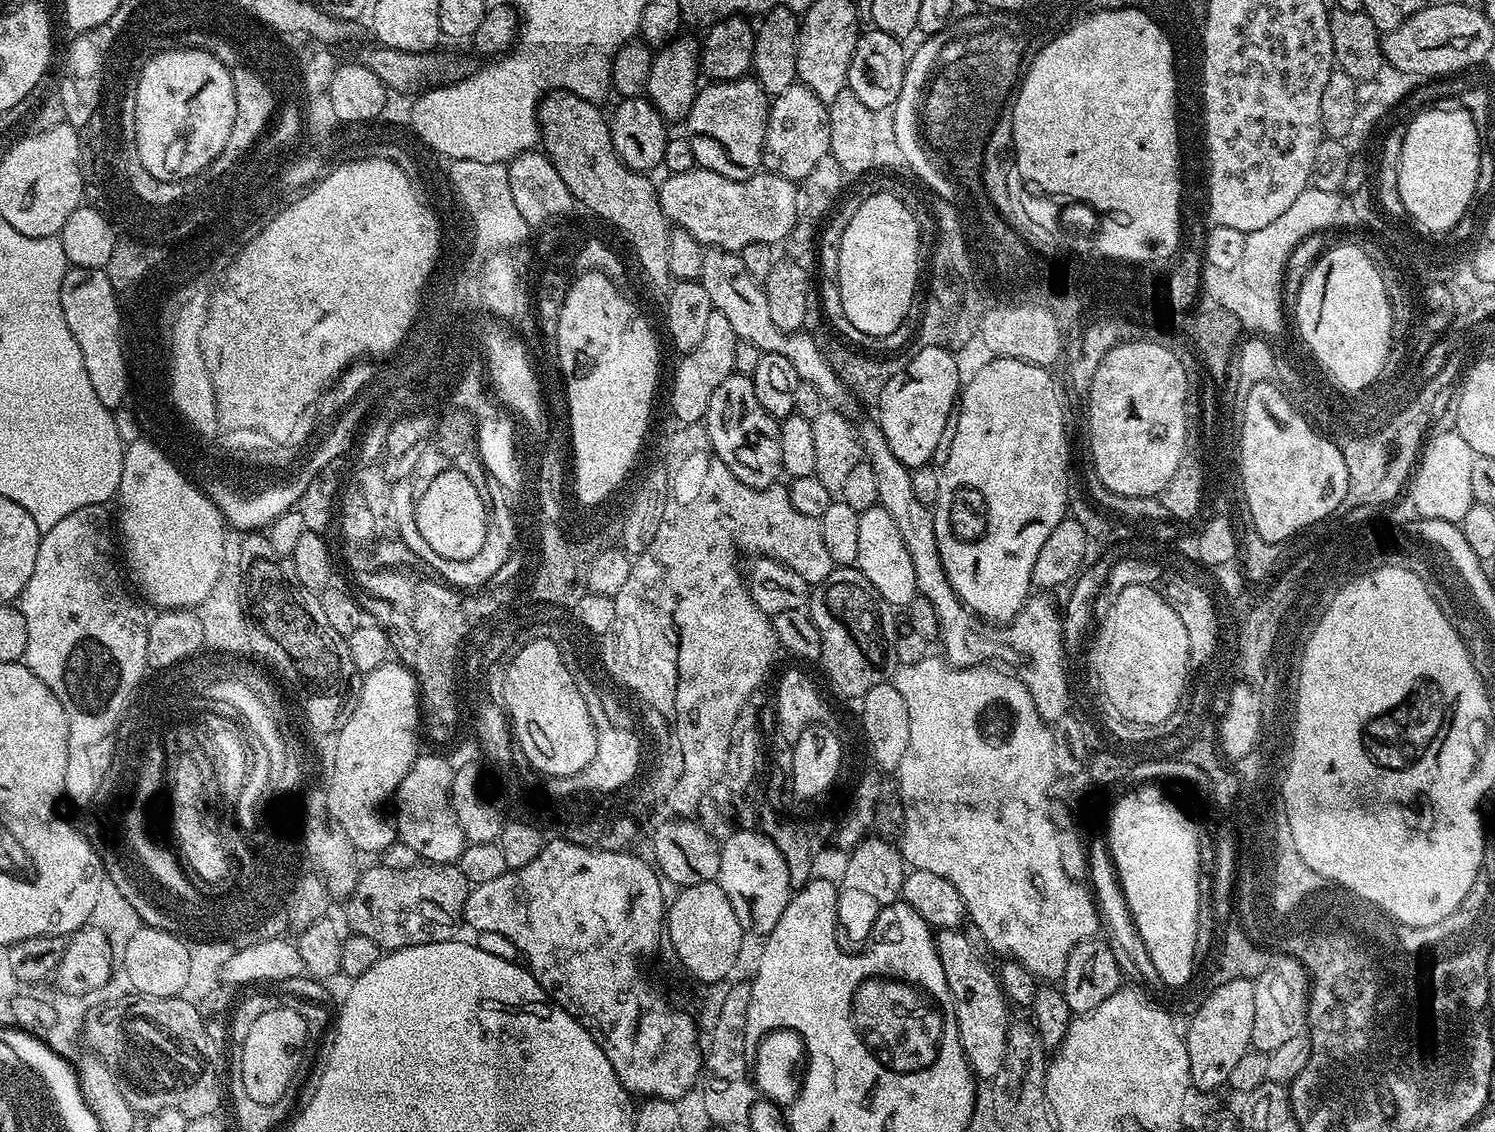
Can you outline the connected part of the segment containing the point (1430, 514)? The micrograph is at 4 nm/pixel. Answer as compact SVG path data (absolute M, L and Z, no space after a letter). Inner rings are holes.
M1438 434L1426 446L1409 486L1414 489L1416 509L1413 513L1419 519L1447 520L1459 523L1474 503L1470 490L1467 445L1456 435Z

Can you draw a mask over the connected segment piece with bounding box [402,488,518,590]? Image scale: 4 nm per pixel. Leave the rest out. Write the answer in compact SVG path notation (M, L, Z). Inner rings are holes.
M495 489L495 493L488 498L489 514L486 534L486 542L483 543L482 550L478 555L470 559L446 559L442 558L437 551L433 549L420 532L414 520L408 521L408 524L402 528L402 535L408 541L409 548L414 552L415 557L420 561L426 561L431 568L438 572L439 576L445 583L453 586L472 586L474 590L483 589L489 585L501 572L506 564L510 554L513 552L518 542L518 526L516 518L512 512L512 506L508 502L509 497L504 490ZM476 567L476 568L475 568Z

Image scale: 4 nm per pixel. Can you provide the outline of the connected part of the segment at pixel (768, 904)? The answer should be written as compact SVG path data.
M758 830L735 832L725 835L720 844L718 883L726 898L730 898L734 914L738 914L740 927L745 932L767 937L774 926L778 926L778 918L782 918L782 910L786 910L788 905L793 891L790 874L778 846L774 846L770 838L766 838Z

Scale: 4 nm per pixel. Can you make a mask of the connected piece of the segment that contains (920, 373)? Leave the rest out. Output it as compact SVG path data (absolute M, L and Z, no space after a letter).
M930 348L917 351L913 360L909 359L904 365L904 369L882 390L878 407L880 407L880 420L878 427L884 434L884 440L894 450L894 454L910 469L925 467L931 461L935 452L935 446L941 437L942 429L945 428L946 416L950 410L957 407L958 397L962 391L962 385L958 376L958 366L956 357L947 348Z

